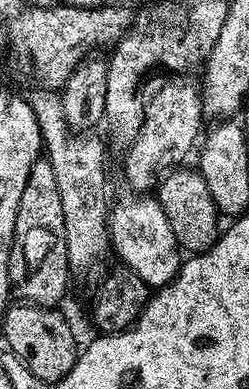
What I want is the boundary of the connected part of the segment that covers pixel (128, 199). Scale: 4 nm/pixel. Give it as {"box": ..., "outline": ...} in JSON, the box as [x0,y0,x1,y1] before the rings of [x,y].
{"box":[107,193,181,289],"outline":[[[126,193],[119,200],[112,202],[107,217],[107,229],[111,237],[111,247],[119,254],[118,262],[128,267],[141,281],[145,281],[148,288],[158,289],[172,283],[179,273],[181,266],[181,248],[173,237],[173,229],[169,225],[169,217],[165,217],[165,209],[161,209],[158,198],[151,193]]]}

